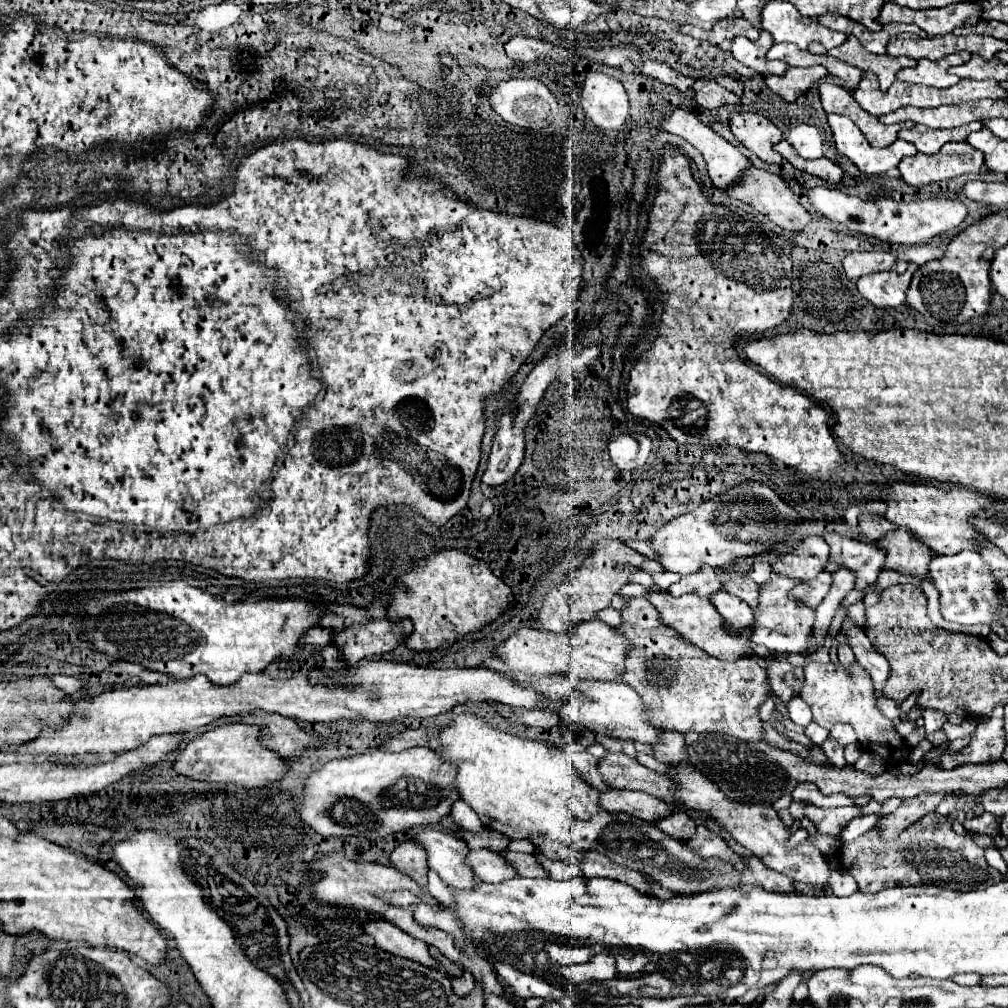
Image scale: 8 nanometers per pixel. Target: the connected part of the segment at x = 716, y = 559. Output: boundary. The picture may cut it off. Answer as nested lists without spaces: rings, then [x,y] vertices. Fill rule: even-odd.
[[[744,481],[702,503],[696,507],[696,511],[666,523],[650,545],[660,553],[660,563],[664,569],[672,573],[690,575],[702,567],[746,573],[744,559],[772,553],[774,547],[782,543],[798,523],[802,523],[802,517],[768,485],[760,481]]]

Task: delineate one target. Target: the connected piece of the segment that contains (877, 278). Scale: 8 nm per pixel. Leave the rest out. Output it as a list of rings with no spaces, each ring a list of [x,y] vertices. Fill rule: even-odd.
[[[910,263],[908,271],[902,275],[896,271],[864,275],[864,279],[858,279],[858,291],[876,307],[898,307],[906,299],[906,289],[917,268],[917,265]]]

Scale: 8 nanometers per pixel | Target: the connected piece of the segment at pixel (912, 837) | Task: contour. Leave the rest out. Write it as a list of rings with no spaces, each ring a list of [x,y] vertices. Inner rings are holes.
[[[936,813],[924,815],[922,821],[916,821],[892,843],[884,843],[878,837],[878,831],[866,831],[854,843],[844,845],[840,853],[842,869],[856,879],[862,893],[876,893],[896,885],[928,883],[940,883],[940,887],[956,887],[958,891],[972,891],[984,889],[1003,880],[996,869],[988,867],[984,850],[969,837],[958,837],[950,821]],[[954,850],[962,855],[956,855],[956,859],[952,859]]]

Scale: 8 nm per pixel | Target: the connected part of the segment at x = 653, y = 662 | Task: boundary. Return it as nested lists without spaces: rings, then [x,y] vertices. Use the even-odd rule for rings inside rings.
[[[630,599],[622,609],[622,617],[626,619],[620,627],[620,633],[628,635],[632,643],[636,643],[636,655],[628,659],[628,675],[624,681],[636,689],[636,693],[652,707],[652,715],[656,715],[656,723],[666,731],[678,733],[728,733],[742,741],[766,741],[762,719],[758,717],[758,709],[764,701],[768,701],[770,683],[766,671],[754,659],[738,659],[738,663],[724,663],[716,657],[706,655],[696,645],[686,645],[676,631],[662,625],[660,613],[646,599]]]

